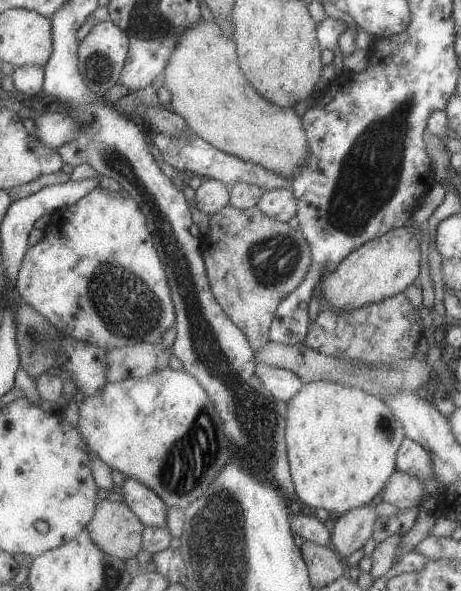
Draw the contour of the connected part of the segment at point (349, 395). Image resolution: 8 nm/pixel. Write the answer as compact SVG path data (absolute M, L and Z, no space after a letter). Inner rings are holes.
M313 381L304 384L301 390L291 398L288 404L286 416L286 451L290 464L290 473L294 484L297 499L306 505L316 509L325 509L333 516L344 515L351 509L375 503L387 484L387 479L396 471L396 454L405 440L406 432L403 423L393 414L385 400L379 397L364 393L363 390L343 386L337 383L325 381Z

